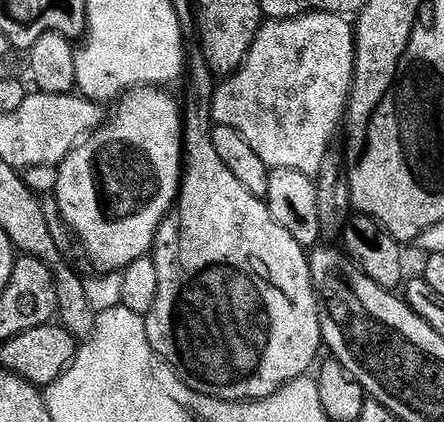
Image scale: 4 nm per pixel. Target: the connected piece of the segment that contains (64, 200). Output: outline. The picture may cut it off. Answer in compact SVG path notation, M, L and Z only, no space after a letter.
M152 86L150 88L135 88L126 93L114 105L115 117L108 119L103 127L92 132L80 147L75 148L62 164L58 165L59 177L55 180L55 196L59 199L59 208L63 211L63 216L67 219L67 224L79 235L79 240L83 243L83 248L87 251L87 256L99 267L100 273L118 273L120 270L127 270L133 262L144 259L147 252L155 244L155 239L159 236L159 223L167 216L167 211L176 207L181 196L181 181L185 176L185 152L183 156L183 112L179 109L179 104L167 93L168 89L163 86Z

